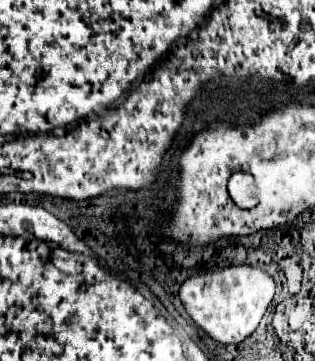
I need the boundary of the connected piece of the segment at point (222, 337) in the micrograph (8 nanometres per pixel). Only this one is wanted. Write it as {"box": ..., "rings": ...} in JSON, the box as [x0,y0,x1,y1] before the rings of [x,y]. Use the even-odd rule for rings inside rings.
{"box":[180,264,274,344],"rings":[[[238,264],[192,274],[180,286],[180,300],[190,318],[204,328],[210,338],[220,344],[240,344],[262,320],[272,302],[274,286],[274,278],[266,270],[250,264]]]}

